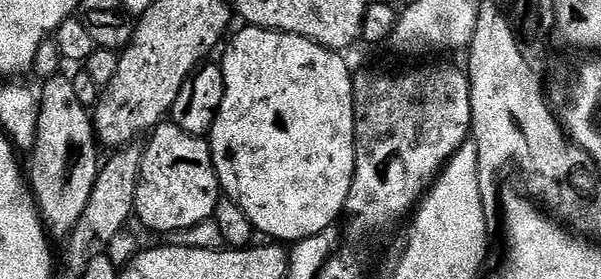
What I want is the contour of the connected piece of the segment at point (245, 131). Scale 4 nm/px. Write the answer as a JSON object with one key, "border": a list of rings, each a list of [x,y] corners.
{"border":[[[242,27],[242,30],[229,38],[230,46],[226,54],[220,58],[222,74],[224,75],[224,99],[220,103],[220,111],[214,120],[214,126],[210,128],[208,140],[210,154],[214,160],[214,170],[218,176],[218,184],[221,192],[229,200],[234,201],[252,219],[255,230],[262,233],[263,238],[274,243],[293,243],[303,241],[312,235],[320,235],[325,229],[331,228],[334,220],[343,216],[348,191],[352,187],[356,159],[354,158],[354,79],[352,69],[346,66],[346,61],[341,52],[325,49],[315,41],[304,39],[295,33],[277,33],[271,29],[255,29]]]}

